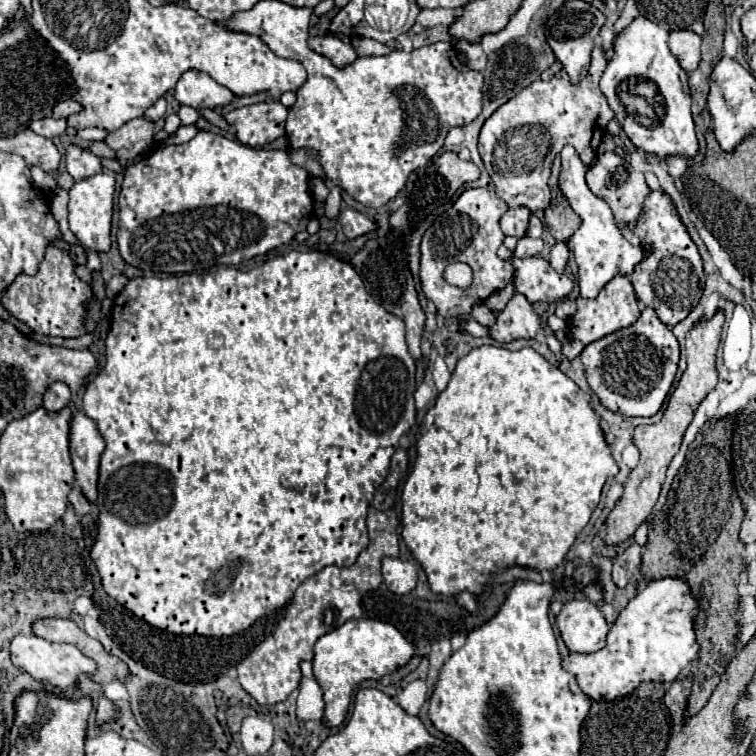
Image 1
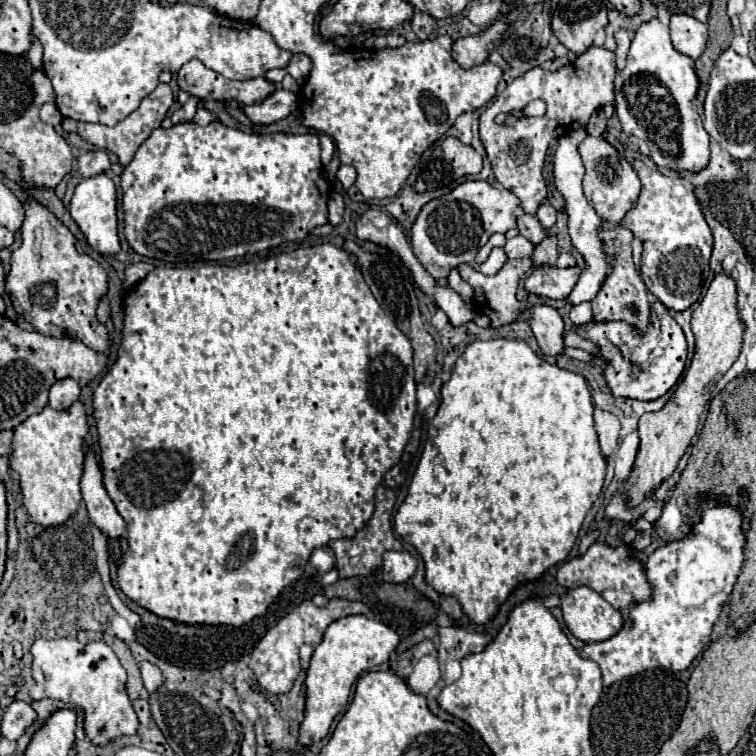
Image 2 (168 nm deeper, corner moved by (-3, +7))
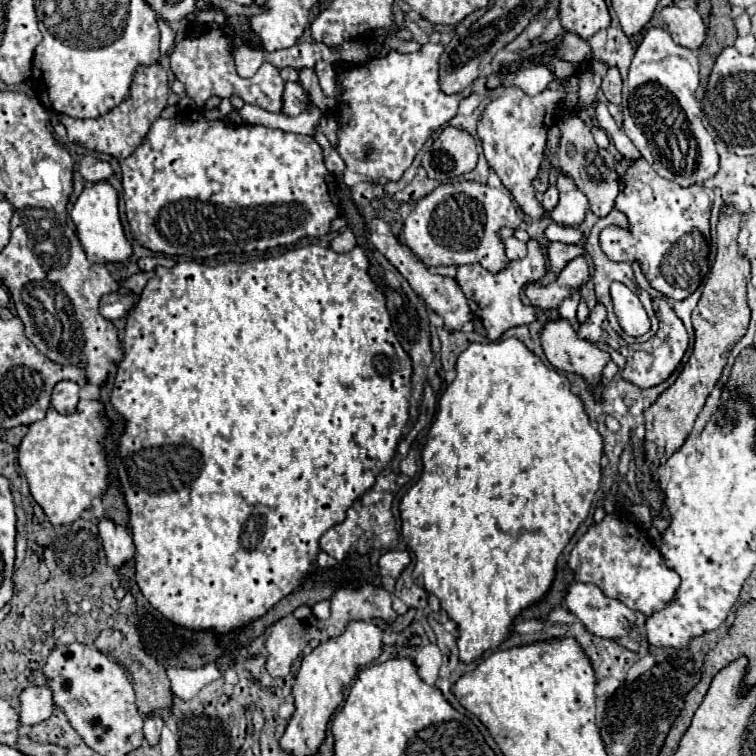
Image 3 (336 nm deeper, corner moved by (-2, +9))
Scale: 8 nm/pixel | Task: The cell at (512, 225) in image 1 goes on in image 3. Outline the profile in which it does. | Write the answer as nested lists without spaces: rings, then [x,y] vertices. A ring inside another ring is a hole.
[[[536,239],[528,241],[528,255],[520,261],[512,261],[504,271],[500,273],[488,273],[482,265],[460,265],[456,271],[456,283],[464,291],[468,305],[472,313],[482,321],[486,329],[486,337],[490,341],[500,339],[500,335],[512,327],[528,325],[536,321],[534,307],[526,307],[520,301],[520,293],[526,285],[540,281],[546,275],[546,263],[544,263],[544,251]]]

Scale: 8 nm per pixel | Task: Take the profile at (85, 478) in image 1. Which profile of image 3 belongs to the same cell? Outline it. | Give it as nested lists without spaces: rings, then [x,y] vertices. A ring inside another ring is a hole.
[[[100,519],[98,527],[100,527],[102,545],[104,545],[104,551],[106,551],[106,561],[108,561],[110,567],[118,569],[134,557],[132,535],[124,527],[120,527],[120,525],[116,525],[108,519]]]

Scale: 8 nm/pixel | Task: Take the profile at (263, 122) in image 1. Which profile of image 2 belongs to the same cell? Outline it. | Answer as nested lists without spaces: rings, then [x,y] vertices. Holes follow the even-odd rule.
[[[275,89],[267,99],[255,105],[243,105],[243,113],[255,125],[271,125],[285,119],[295,105],[295,95],[285,89]]]

